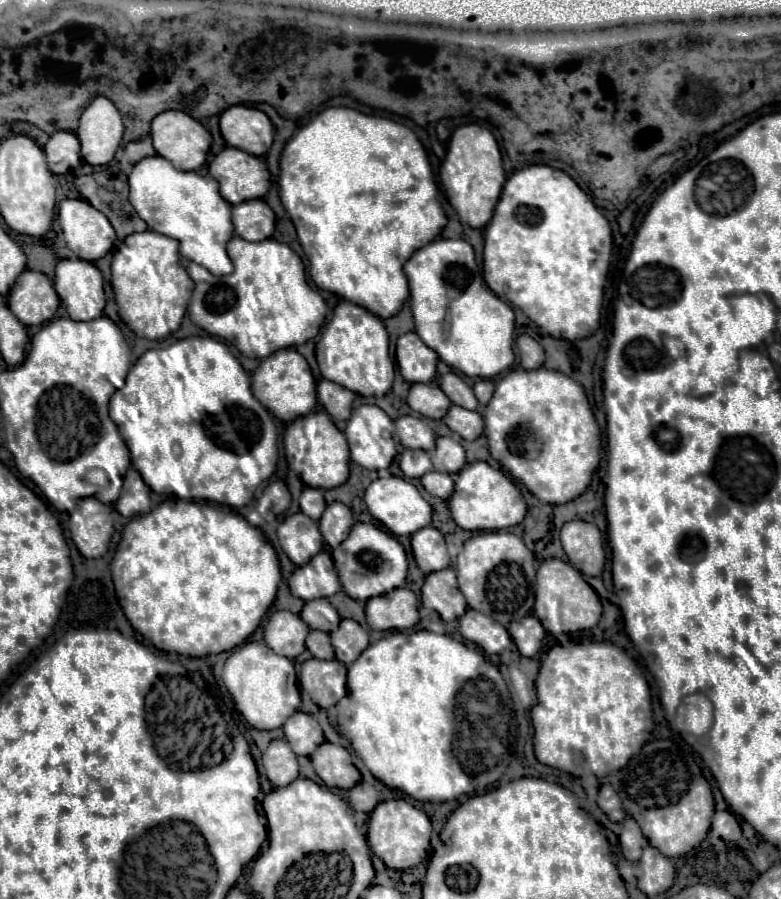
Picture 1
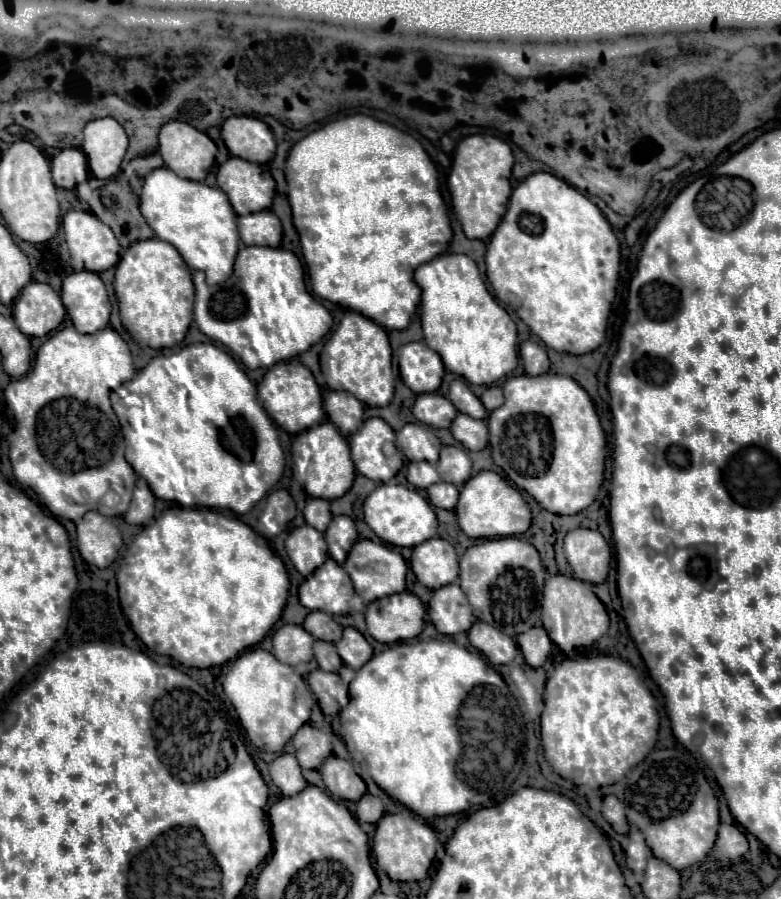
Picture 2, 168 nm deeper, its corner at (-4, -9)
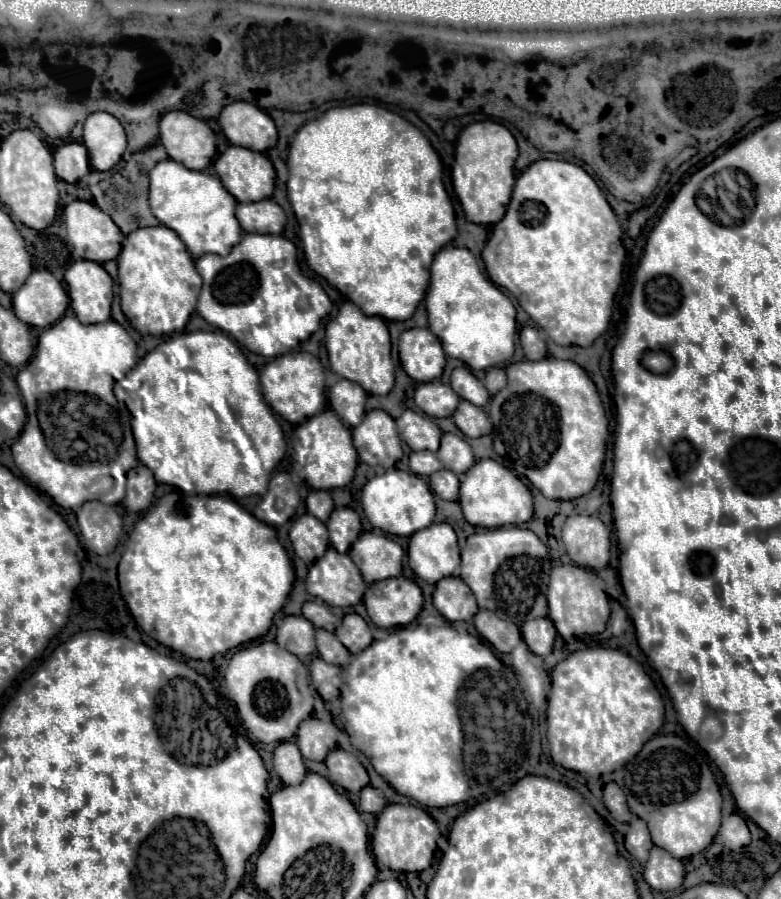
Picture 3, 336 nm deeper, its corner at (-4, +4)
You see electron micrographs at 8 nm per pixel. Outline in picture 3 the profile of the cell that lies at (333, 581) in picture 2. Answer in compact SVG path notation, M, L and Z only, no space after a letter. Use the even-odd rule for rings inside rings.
M333 547L325 551L321 559L317 559L307 573L307 591L313 597L323 599L335 607L357 605L367 589L363 577L353 565L351 557L345 553L337 553ZM349 561L349 575L347 575Z

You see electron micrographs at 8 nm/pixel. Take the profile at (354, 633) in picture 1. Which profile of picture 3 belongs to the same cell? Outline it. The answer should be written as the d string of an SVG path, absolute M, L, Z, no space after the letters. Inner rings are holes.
M349 613L343 617L343 623L341 627L335 631L337 639L353 653L361 653L365 647L371 645L373 637L371 637L371 629L369 625L365 623L365 619L357 613Z

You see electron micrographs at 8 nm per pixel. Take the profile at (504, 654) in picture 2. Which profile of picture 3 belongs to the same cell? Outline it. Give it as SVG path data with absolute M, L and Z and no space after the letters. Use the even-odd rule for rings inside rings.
M479 611L473 617L477 633L487 639L497 653L511 653L519 643L521 643L521 633L519 627L513 625L511 621L499 619L495 613L489 611Z

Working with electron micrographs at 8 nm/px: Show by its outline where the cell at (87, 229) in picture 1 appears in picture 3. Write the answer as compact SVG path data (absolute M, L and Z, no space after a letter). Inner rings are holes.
M71 201L65 207L65 229L67 229L67 237L69 243L73 245L73 253L79 259L89 259L95 263L105 263L109 259L115 259L121 251L121 241L123 241L123 233L121 229L113 223L113 219L103 213L95 203L89 201Z

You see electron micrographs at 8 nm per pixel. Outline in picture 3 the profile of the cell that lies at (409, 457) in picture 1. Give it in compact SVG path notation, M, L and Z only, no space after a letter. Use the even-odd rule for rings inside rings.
M419 451L419 453L411 453L409 455L409 469L417 475L431 475L435 473L437 469L441 469L441 463L437 459L435 453L429 453L429 451Z

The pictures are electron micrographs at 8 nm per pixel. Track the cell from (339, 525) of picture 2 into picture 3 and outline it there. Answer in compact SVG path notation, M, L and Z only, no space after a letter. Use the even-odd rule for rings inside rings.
M341 507L331 513L331 517L327 521L327 529L329 529L331 545L339 553L347 553L349 547L353 545L353 541L361 533L361 519L353 509Z

